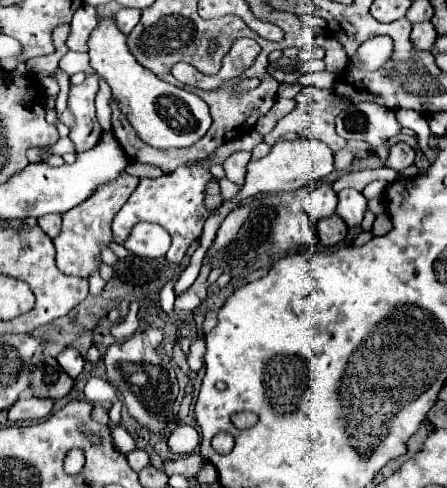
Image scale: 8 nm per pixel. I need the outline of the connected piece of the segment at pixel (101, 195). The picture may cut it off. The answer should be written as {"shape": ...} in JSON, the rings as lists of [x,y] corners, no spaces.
{"shape":[[[123,171],[115,180],[102,184],[88,200],[84,200],[82,204],[78,204],[76,208],[72,208],[64,214],[62,232],[58,234],[58,238],[52,240],[56,246],[56,266],[60,272],[88,278],[90,272],[98,270],[100,244],[108,246],[112,242],[110,222],[112,222],[114,214],[122,208],[126,198],[135,190],[138,182],[137,177]]]}

